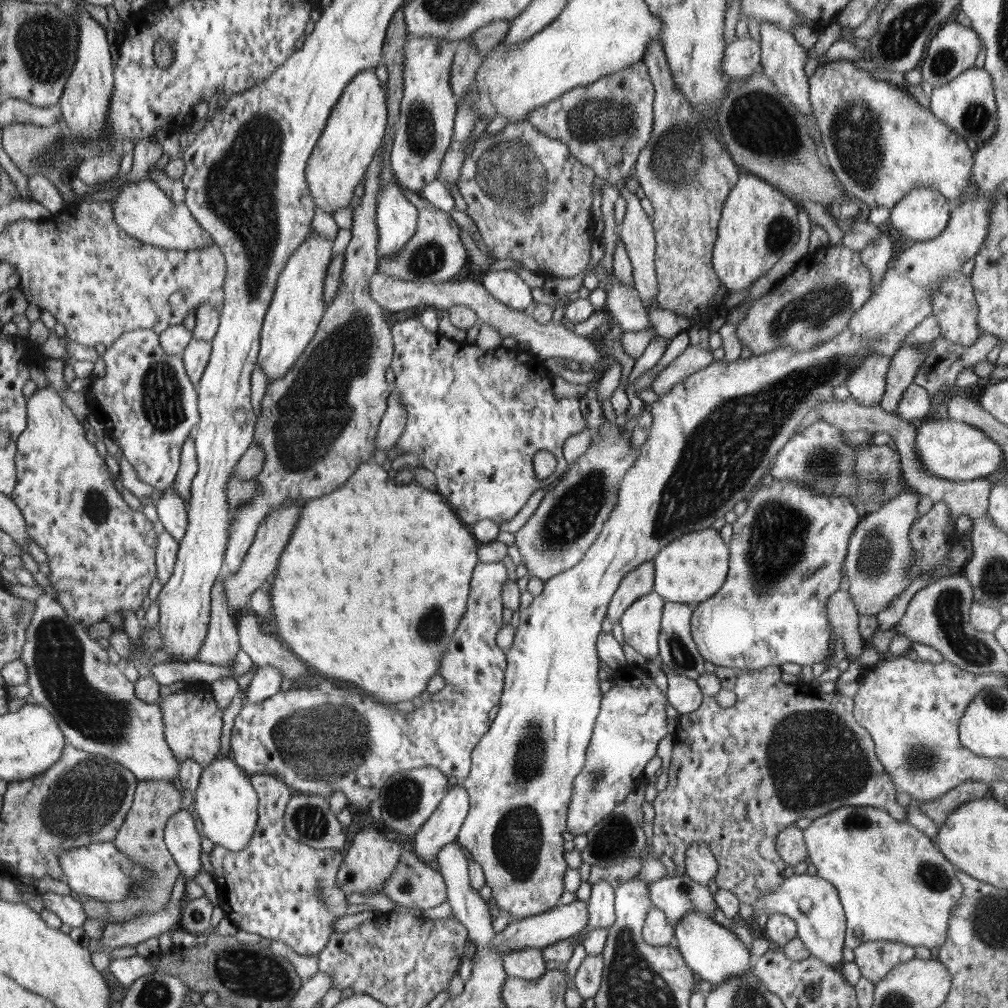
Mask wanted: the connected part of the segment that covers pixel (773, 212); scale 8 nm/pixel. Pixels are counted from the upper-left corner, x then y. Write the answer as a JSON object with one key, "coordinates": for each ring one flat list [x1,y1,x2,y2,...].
{"coordinates":[[739,174,737,184,731,188,723,212,717,224,717,238,713,246,713,270,723,282,723,288,727,288,727,296,739,298,753,282,757,282,783,254,787,254,795,244,799,242,799,224,797,224,797,208,793,204,793,198,783,196,779,190,769,186,765,180,759,180,749,174]]}

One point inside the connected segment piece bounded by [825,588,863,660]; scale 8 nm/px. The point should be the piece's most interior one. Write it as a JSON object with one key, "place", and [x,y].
{"place":[841,614]}

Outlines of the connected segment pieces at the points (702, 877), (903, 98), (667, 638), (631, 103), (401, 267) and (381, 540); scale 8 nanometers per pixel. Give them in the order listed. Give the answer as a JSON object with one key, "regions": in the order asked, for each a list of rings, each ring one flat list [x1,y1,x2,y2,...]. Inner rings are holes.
{"regions":[[[691,842,689,850,685,854,685,874,705,888,711,882,711,878,715,878,717,860,715,860,713,852,707,848,707,844]],[[831,60,815,68,809,78,809,102,817,130,821,132,821,154,829,164,835,180,845,194,859,200,867,208,891,210,913,188,929,188,939,192,945,200,957,202,971,178,973,152,967,150,965,140,945,126,931,110,925,110,915,98,899,86,873,80,871,72,857,70,849,60]],[[667,604,661,614,659,630,659,658,661,666,673,670,683,678,697,682,705,672,703,658,691,638,691,614,695,604]],[[637,62,625,70,613,72,609,76,603,76,601,80,593,84,585,84,579,88,573,88,559,96,557,100,551,100,549,104,535,108,527,114,527,122,537,128,543,136,549,136,551,140,561,140,569,146,571,156,593,170,597,178,603,178,609,186,619,186,635,168,635,162,639,158,639,152,647,146,653,130,653,100,655,100,655,88,651,84,647,66,643,62]],[[421,208,419,216,417,216,419,224,417,224,417,234,413,236,413,240,409,240,397,258,379,258,377,264,377,272,385,274,385,276,393,276,399,280,407,280,407,282,451,282,451,278,463,268,465,260,467,260,467,252,461,244,459,238,459,226,455,226,455,222,441,210,429,210,429,208]],[[365,462,335,492,305,502,305,506,301,508,301,518,293,530,293,536,289,538,289,544,285,544,277,570,269,582,273,636,277,636,291,650,293,656,297,656,303,664,307,664,313,674,321,674,323,678,343,686,353,684,357,690,363,690,365,696,373,696,377,704,393,704,399,708,409,708,411,700,417,698,417,694,425,688,429,676,433,676,441,668,441,656,445,656,445,652,449,650,449,640,453,640,453,634,467,608,475,564,479,564,479,558,475,556,475,540,461,526,461,522,455,518,449,506,443,504,441,494,433,494,433,490,427,492,425,488,413,486,405,488,387,486,387,472,383,470,383,466,377,466,375,462]]]}

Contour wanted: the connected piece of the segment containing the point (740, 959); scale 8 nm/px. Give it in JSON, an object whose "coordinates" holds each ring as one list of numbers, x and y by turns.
{"coordinates":[[687,912,681,920,677,920,677,924,673,926,673,934,677,940,677,948,685,960,685,964,691,968,693,974,699,974,701,980,711,982,711,986,719,986,723,980,727,980,729,976,743,976,745,972,749,972,749,954,747,948,737,940,737,936,715,924,711,918,707,918,705,914,699,912]]}

